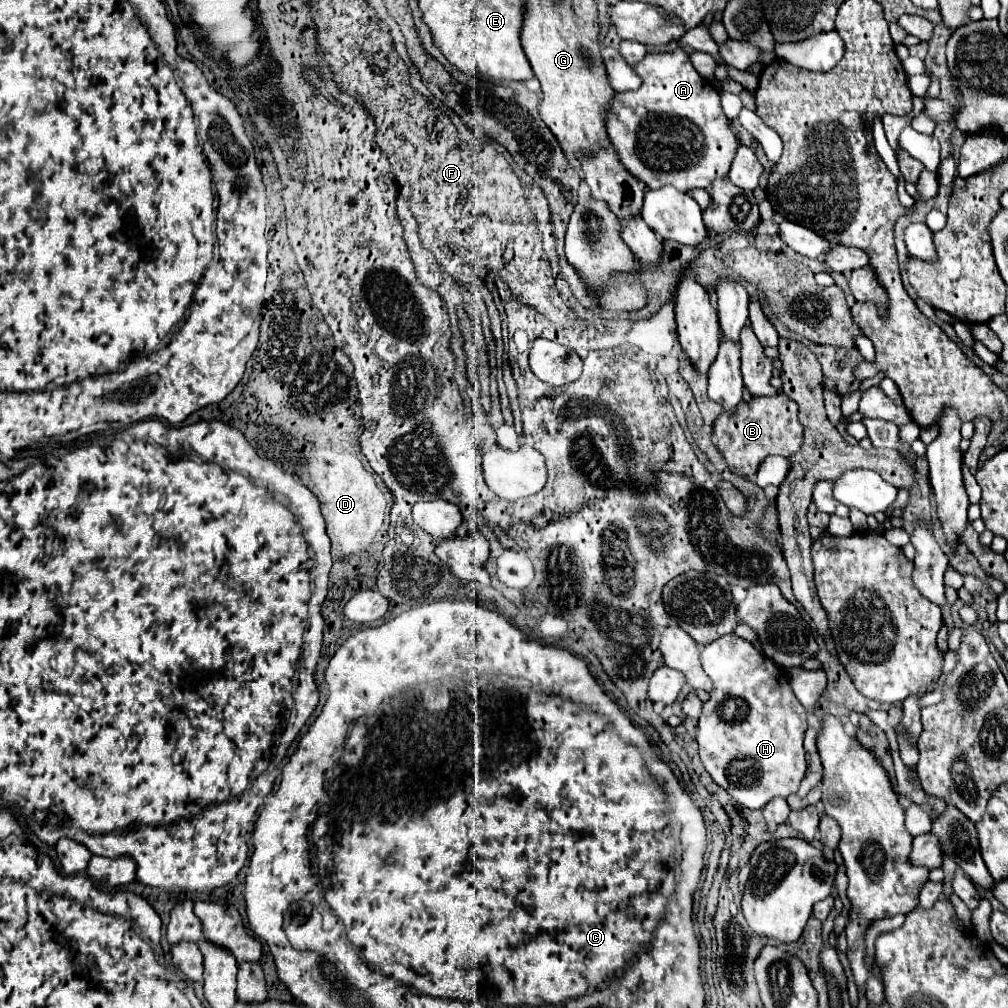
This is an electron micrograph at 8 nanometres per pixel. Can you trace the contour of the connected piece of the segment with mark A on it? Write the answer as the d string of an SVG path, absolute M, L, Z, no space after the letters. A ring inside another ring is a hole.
M675 49L671 53L647 53L643 61L633 65L633 71L643 79L641 87L637 91L615 93L607 109L605 129L617 159L649 189L661 189L665 185L673 185L679 191L689 191L695 187L709 189L713 179L727 175L733 153L739 145L731 123L721 109L719 91L693 69L689 55L683 49Z

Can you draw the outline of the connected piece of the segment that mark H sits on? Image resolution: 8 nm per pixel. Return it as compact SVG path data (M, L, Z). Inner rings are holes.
M725 635L717 641L701 647L703 671L713 681L713 691L703 703L703 711L697 723L697 743L699 757L707 773L717 785L721 785L737 803L747 809L763 809L773 797L789 797L797 793L799 783L807 769L807 757L803 749L803 735L807 729L807 711L793 695L787 675L769 661L753 643L737 637Z

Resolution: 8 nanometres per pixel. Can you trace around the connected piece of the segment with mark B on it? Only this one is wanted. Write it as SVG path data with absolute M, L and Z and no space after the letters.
M777 393L773 397L753 397L749 403L741 403L741 409L737 409L737 417L725 417L721 413L713 423L713 433L717 437L717 449L727 461L729 471L739 477L751 477L765 457L789 457L801 447L797 403L785 397L785 393Z

